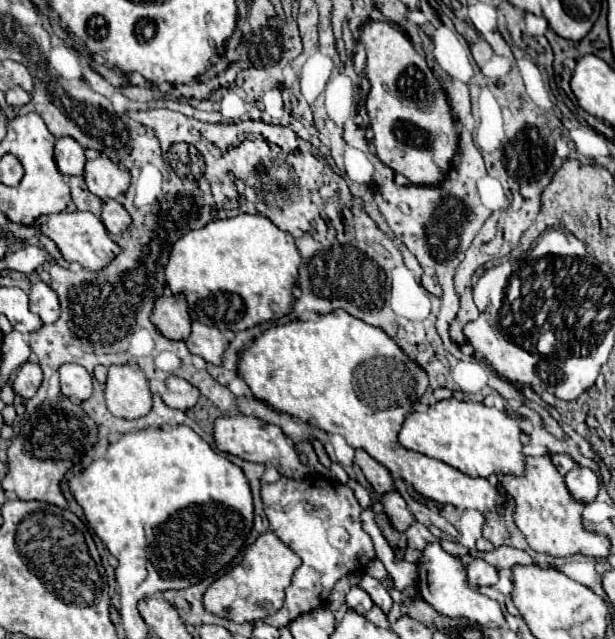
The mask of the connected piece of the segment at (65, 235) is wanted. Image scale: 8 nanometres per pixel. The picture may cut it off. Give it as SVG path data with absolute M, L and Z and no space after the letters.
M75 211L75 213L57 213L57 215L43 215L35 221L35 229L47 237L51 237L59 251L63 253L65 261L75 261L79 265L83 265L89 271L101 271L103 267L107 267L107 263L111 263L115 259L115 255L119 255L121 247L109 237L103 221L99 217L95 217L89 211Z

